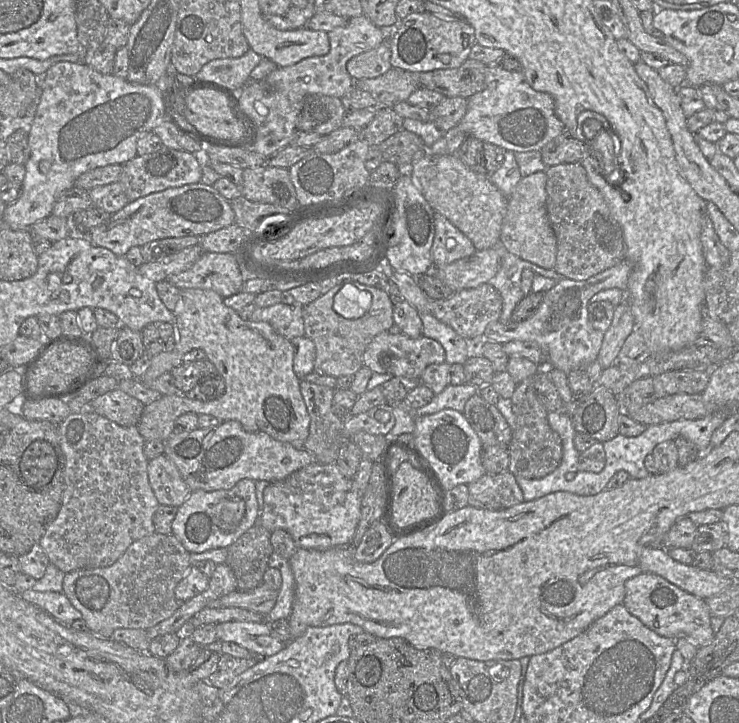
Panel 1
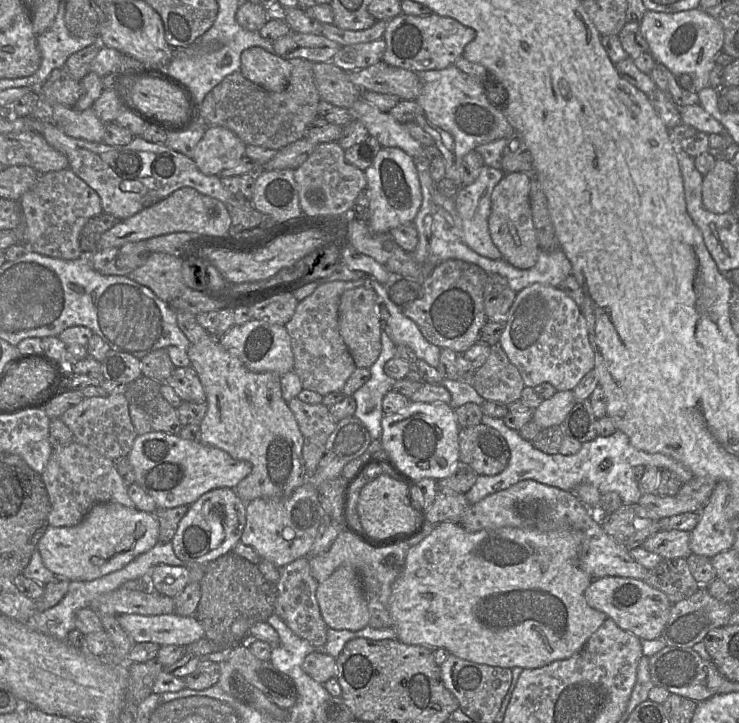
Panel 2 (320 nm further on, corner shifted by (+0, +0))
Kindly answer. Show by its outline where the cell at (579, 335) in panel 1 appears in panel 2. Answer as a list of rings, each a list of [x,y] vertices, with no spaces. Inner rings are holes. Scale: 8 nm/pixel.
[[[533,283],[517,293],[498,345],[516,366],[526,387],[547,382],[558,392],[572,391],[595,366],[580,307],[563,290],[546,284]]]

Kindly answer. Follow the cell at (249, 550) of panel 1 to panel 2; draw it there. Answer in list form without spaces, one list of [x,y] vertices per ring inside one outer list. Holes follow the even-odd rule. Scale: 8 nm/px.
[[[233,551],[205,566],[200,585],[201,598],[194,616],[202,625],[205,638],[217,646],[233,648],[243,645],[250,627],[257,622],[266,622],[274,613],[276,584],[266,580],[257,565]]]

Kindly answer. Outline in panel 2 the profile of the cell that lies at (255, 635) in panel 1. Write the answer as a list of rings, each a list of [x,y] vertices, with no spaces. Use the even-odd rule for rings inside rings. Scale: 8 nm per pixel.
[[[175,613],[120,614],[117,620],[135,643],[153,642],[159,646],[185,647],[205,637],[204,629],[195,616],[181,616]]]

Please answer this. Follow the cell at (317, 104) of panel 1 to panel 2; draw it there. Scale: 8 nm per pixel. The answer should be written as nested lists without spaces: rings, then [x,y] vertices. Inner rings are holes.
[[[302,58],[290,59],[292,73],[286,89],[279,93],[268,92],[259,85],[245,78],[242,73],[236,71],[226,76],[215,86],[199,104],[196,120],[206,127],[224,127],[232,131],[246,146],[253,145],[275,151],[302,139],[309,125],[318,118],[318,105],[321,101],[316,88],[313,63]]]

